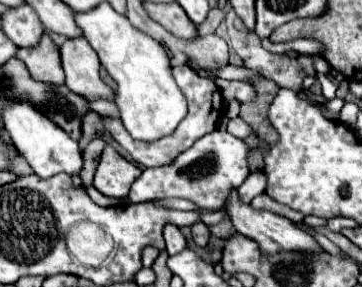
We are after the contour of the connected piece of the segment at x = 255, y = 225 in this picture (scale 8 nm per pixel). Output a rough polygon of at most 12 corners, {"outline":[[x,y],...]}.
{"outline":[[232,189],[224,211],[264,253],[322,247],[290,219],[258,211]]}

